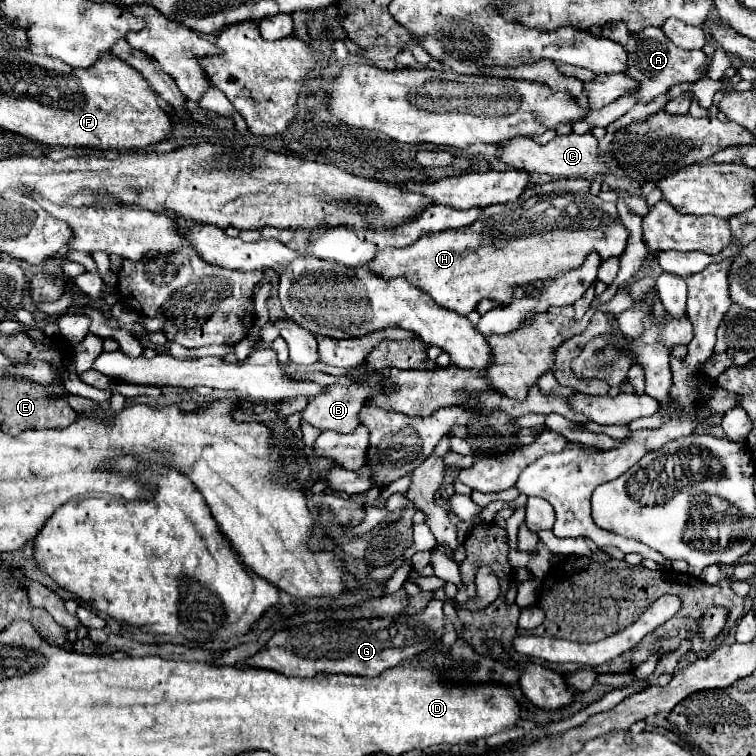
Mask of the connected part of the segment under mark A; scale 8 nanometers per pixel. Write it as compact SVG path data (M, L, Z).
M609 25L609 29L589 29L591 35L597 37L607 37L611 41L617 41L619 45L625 45L625 51L629 55L629 65L627 65L627 75L635 77L637 81L637 93L629 93L629 97L619 97L617 101L589 111L587 117L583 117L581 121L573 123L573 131L575 133L587 133L591 131L591 127L601 125L607 127L613 121L617 121L619 117L623 117L629 109L633 109L637 103L651 103L655 97L659 97L661 93L665 93L671 85L677 83L693 83L699 79L705 79L709 73L709 59L701 49L693 49L693 51L685 51L675 47L663 33L661 27L647 27L641 33L629 33L625 29L625 25Z

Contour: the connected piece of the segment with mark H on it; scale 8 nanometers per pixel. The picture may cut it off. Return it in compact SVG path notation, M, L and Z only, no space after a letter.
M583 177L533 185L517 201L481 209L481 217L465 229L429 233L429 237L419 237L405 249L383 249L367 267L373 269L377 277L405 277L411 285L417 285L417 289L429 293L441 307L447 307L459 315L469 315L483 299L511 303L515 283L557 277L579 267L589 251L597 251L601 259L621 255L625 251L627 231L619 219L617 207L591 195L589 185L591 183Z

